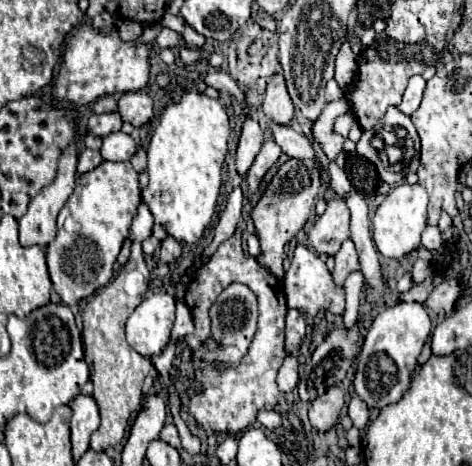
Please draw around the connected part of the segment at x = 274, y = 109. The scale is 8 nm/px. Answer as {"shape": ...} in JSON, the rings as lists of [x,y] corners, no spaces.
{"shape":[[[274,75],[272,81],[268,83],[266,93],[264,93],[262,109],[276,123],[280,123],[280,125],[290,123],[290,119],[294,115],[294,105],[292,105],[292,101],[288,97],[286,83],[284,83],[282,75]]]}

